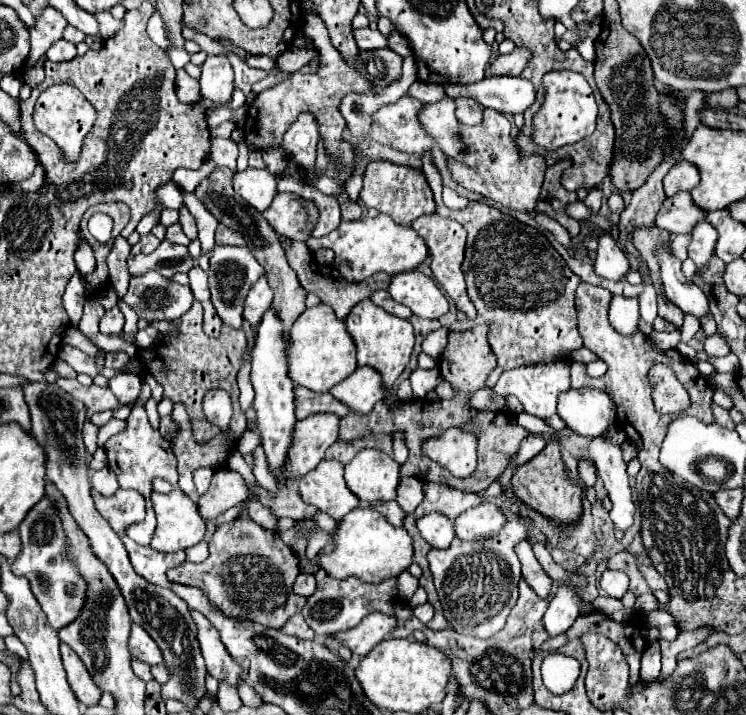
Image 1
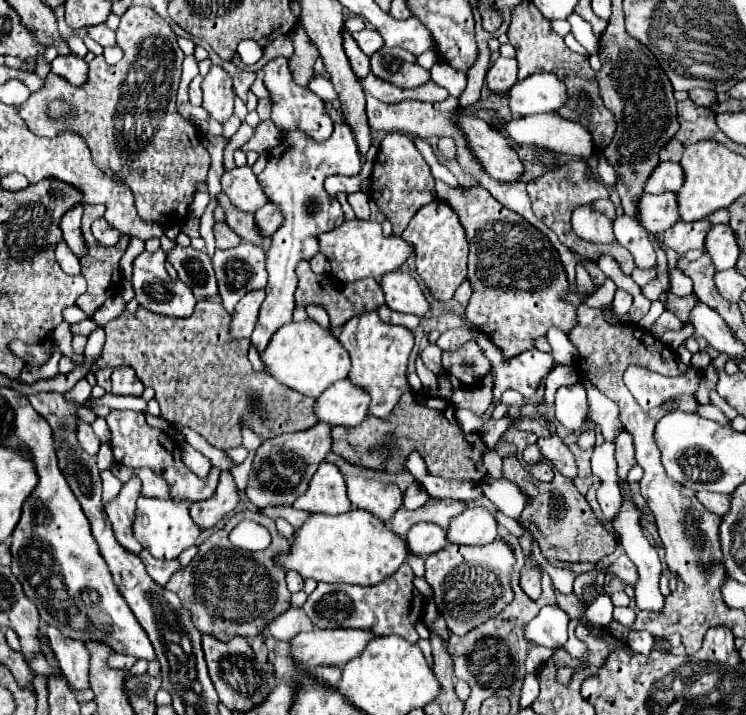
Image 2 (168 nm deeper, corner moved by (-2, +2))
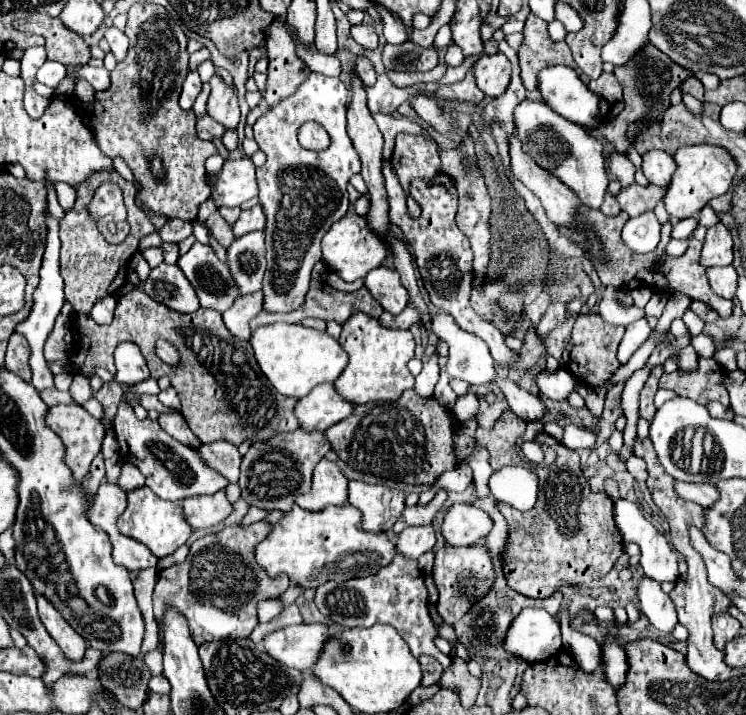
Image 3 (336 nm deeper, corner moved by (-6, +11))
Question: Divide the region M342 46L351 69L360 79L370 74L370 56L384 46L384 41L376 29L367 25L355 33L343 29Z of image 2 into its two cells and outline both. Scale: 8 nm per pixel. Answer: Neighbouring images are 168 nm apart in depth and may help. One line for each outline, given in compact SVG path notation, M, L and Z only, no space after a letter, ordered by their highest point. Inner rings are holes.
M369 25L364 30L352 33L352 36L355 39L355 43L359 45L359 49L368 57L384 46L383 37L378 34L376 29Z
M346 28L342 31L342 46L349 60L349 65L351 65L351 69L357 78L364 78L370 74L370 57L359 49L352 33L348 32Z

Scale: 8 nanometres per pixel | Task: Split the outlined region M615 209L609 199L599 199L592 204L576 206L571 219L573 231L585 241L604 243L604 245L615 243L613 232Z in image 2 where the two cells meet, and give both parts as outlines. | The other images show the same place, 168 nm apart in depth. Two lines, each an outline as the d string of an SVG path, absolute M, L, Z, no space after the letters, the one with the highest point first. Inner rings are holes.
M599 199L595 200L595 202L592 202L590 204L591 207L594 208L594 210L599 211L599 213L604 214L604 216L611 221L614 221L616 219L615 209L613 202L611 200L607 199Z
M590 204L576 206L571 222L575 234L585 241L604 243L604 245L616 242L613 221L594 210Z

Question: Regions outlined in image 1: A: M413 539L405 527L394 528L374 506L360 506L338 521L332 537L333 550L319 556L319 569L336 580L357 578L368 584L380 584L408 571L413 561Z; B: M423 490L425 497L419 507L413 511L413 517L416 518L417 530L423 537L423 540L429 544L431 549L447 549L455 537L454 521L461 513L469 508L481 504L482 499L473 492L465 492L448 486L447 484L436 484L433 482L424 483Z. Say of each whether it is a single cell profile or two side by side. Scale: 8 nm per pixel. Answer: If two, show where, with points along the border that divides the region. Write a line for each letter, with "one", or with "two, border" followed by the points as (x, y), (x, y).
A: one
B: two, border (416, 519), (432, 511), (439, 511), (453, 521)

